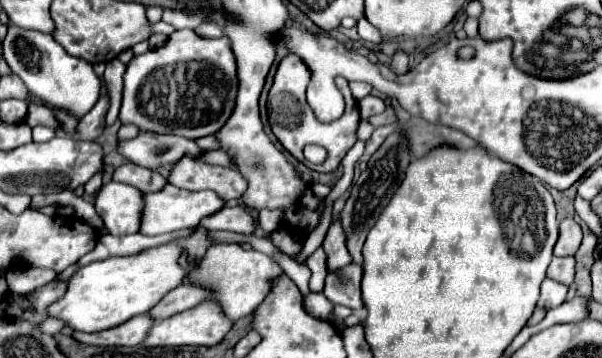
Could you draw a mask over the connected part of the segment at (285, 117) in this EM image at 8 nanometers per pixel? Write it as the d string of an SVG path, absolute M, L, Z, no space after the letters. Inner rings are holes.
M288 54L286 58L282 58L278 70L276 70L276 76L274 76L274 84L270 88L270 94L268 94L268 118L270 118L270 126L272 126L272 132L274 136L280 140L280 144L296 158L300 160L302 164L306 164L310 170L316 170L316 172L334 172L342 160L342 156L354 146L356 138L354 138L354 132L358 128L358 120L360 120L360 114L358 114L358 106L356 106L356 100L352 98L350 94L350 88L348 88L348 82L344 78L338 78L338 88L342 90L344 94L344 100L346 100L346 110L344 114L330 122L330 124L322 124L314 118L314 114L310 112L308 104L306 104L306 98L304 98L304 92L306 92L306 86L308 86L311 78L311 73L308 72L306 64L302 64L302 60L296 56L296 54ZM308 144L318 144L318 146L324 146L328 150L328 158L324 164L316 166L316 164L310 164L306 162L302 150L304 146Z

